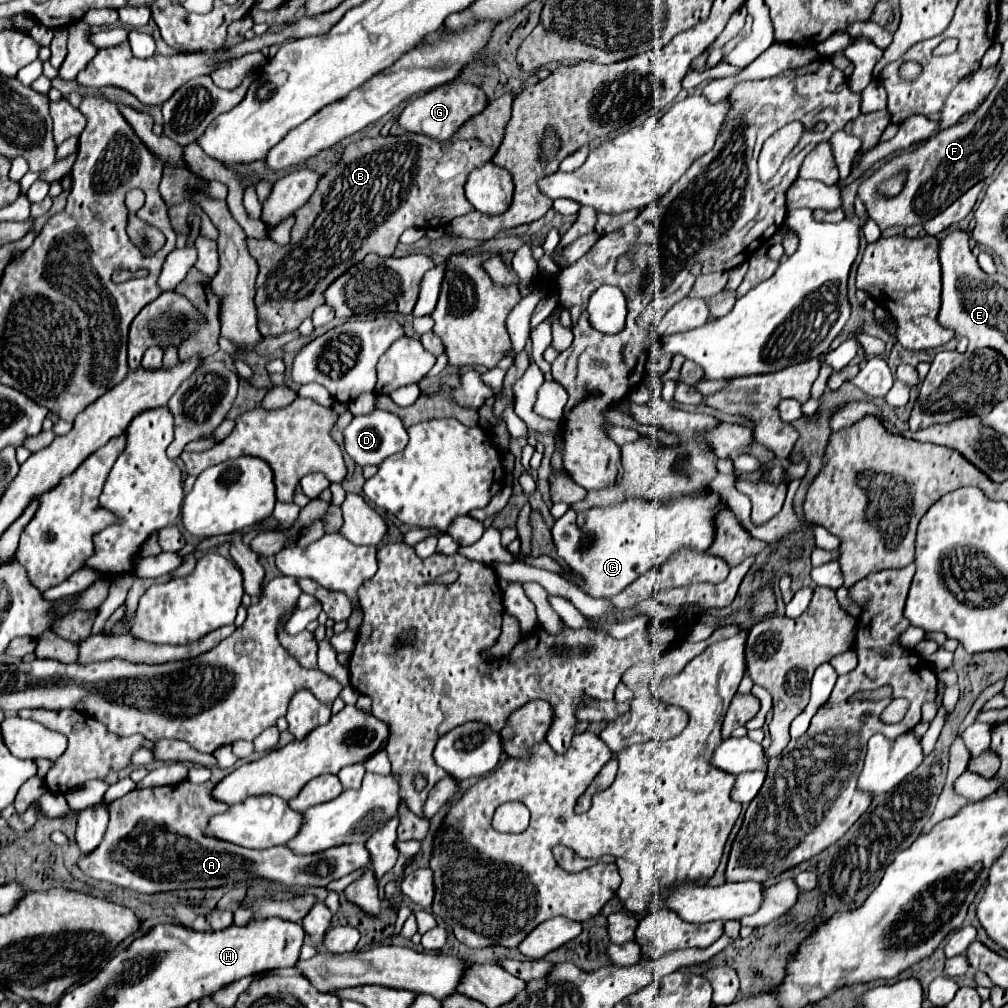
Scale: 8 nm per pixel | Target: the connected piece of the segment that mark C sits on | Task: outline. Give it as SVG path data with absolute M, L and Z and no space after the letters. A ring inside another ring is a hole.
M695 496L695 498L679 498L673 500L671 504L661 504L661 502L643 502L639 498L633 498L629 502L615 504L611 508L591 508L587 512L587 520L583 526L577 526L577 512L569 508L565 516L561 516L551 534L555 538L557 554L567 562L571 572L579 578L577 586L589 594L591 598L611 598L625 590L631 582L635 582L641 574L651 570L653 566L665 564L677 550L681 548L691 548L697 552L705 552L711 542L713 542L713 512L717 510L719 496Z

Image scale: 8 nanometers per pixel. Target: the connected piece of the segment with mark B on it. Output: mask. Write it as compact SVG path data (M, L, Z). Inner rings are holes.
M503 94L501 98L489 102L483 112L465 120L453 136L441 146L441 142L421 136L421 134L401 134L401 136L377 136L363 138L345 148L345 154L337 166L333 166L317 184L317 190L307 200L307 204L295 212L295 228L291 234L291 242L287 246L277 246L273 240L255 240L249 238L247 246L253 258L259 264L257 276L257 294L255 304L259 310L259 332L265 338L281 336L285 332L295 332L305 318L311 318L313 310L321 306L325 288L341 276L349 266L361 262L365 254L375 252L379 256L391 256L399 236L411 228L437 228L447 226L455 216L463 216L473 210L467 204L463 194L463 186L467 182L467 174L475 168L493 160L501 146L501 138L505 136L505 126L509 122L511 106L515 94Z

